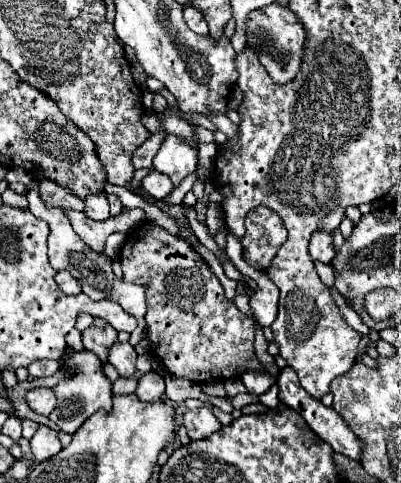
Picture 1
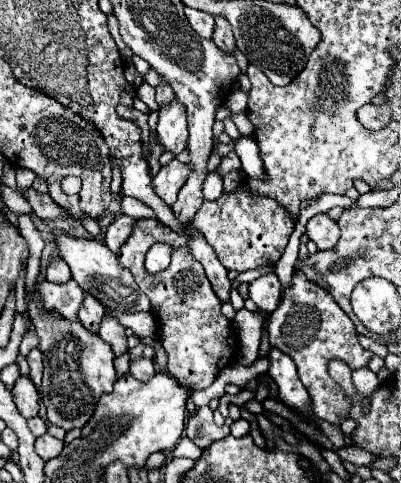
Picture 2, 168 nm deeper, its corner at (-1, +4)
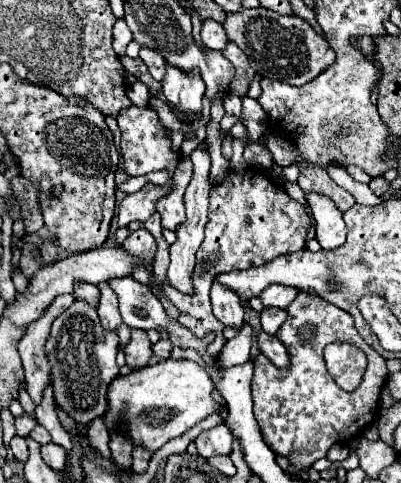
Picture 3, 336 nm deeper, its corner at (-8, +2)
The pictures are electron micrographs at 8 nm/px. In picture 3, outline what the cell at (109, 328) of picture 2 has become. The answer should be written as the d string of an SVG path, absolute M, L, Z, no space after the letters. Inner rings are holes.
M106 282L98 284L98 288L100 288L100 292L102 292L100 308L98 308L98 316L100 316L102 328L104 328L104 330L112 330L112 332L116 332L116 330L122 326L122 318L120 318L120 312L118 312L116 294L114 294L112 290L108 290Z

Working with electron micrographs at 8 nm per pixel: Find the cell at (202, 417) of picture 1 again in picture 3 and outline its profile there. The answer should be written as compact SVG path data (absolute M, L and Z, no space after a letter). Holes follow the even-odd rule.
M218 424L206 432L202 432L196 440L194 440L198 454L202 458L210 458L210 456L218 456L218 454L230 454L232 452L232 434L228 430L226 424Z

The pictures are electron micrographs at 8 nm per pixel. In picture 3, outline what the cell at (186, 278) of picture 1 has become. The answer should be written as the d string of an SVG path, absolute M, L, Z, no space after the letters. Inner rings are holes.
M248 168L246 172L248 174L242 174L242 176L228 174L222 184L212 188L212 194L210 194L212 216L208 218L206 236L196 254L196 268L192 272L194 294L184 294L180 290L174 290L168 282L162 282L162 286L154 284L156 240L146 228L138 228L122 242L122 248L130 256L144 260L146 270L150 272L150 280L152 280L150 288L158 286L162 294L180 310L178 322L184 328L188 328L198 338L204 338L208 332L216 332L216 338L206 346L212 358L218 358L222 346L226 344L226 338L222 334L224 324L216 320L216 316L212 314L212 304L208 302L214 276L218 276L220 272L262 266L282 254L302 250L306 246L306 228L310 226L306 210L296 200L292 200L282 188L272 184L272 180L260 168Z

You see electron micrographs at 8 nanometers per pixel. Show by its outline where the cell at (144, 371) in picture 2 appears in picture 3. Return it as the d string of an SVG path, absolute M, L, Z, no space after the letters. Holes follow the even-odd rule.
M132 330L132 340L128 346L124 346L126 352L126 364L132 370L140 370L144 366L148 366L150 358L152 358L152 350L150 350L150 340L146 336L144 330Z

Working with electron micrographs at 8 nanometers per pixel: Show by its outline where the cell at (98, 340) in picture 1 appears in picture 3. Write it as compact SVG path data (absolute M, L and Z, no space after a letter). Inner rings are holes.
M80 282L76 284L76 290L74 290L74 296L88 302L90 306L98 308L100 306L100 290L94 286L94 284L86 284L86 282Z

